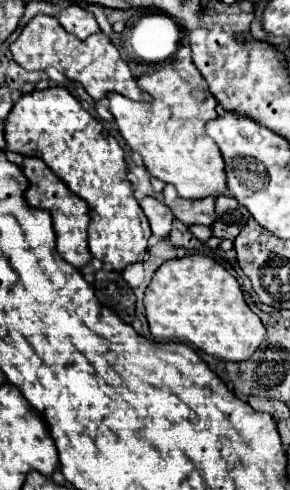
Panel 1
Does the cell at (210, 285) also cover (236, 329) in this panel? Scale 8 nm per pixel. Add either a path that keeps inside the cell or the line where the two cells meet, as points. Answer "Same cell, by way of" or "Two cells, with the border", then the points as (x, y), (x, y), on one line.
Same cell, by way of (238, 328)

